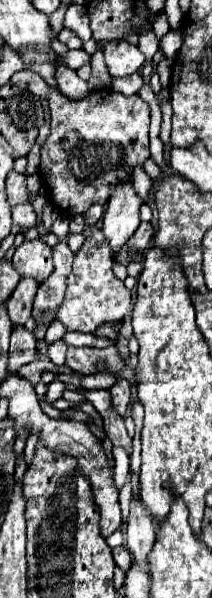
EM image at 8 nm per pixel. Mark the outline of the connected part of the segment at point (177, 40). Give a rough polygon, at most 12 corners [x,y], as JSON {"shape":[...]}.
{"shape":[[177,32],[161,40],[161,50],[167,58],[175,58],[183,36]]}

